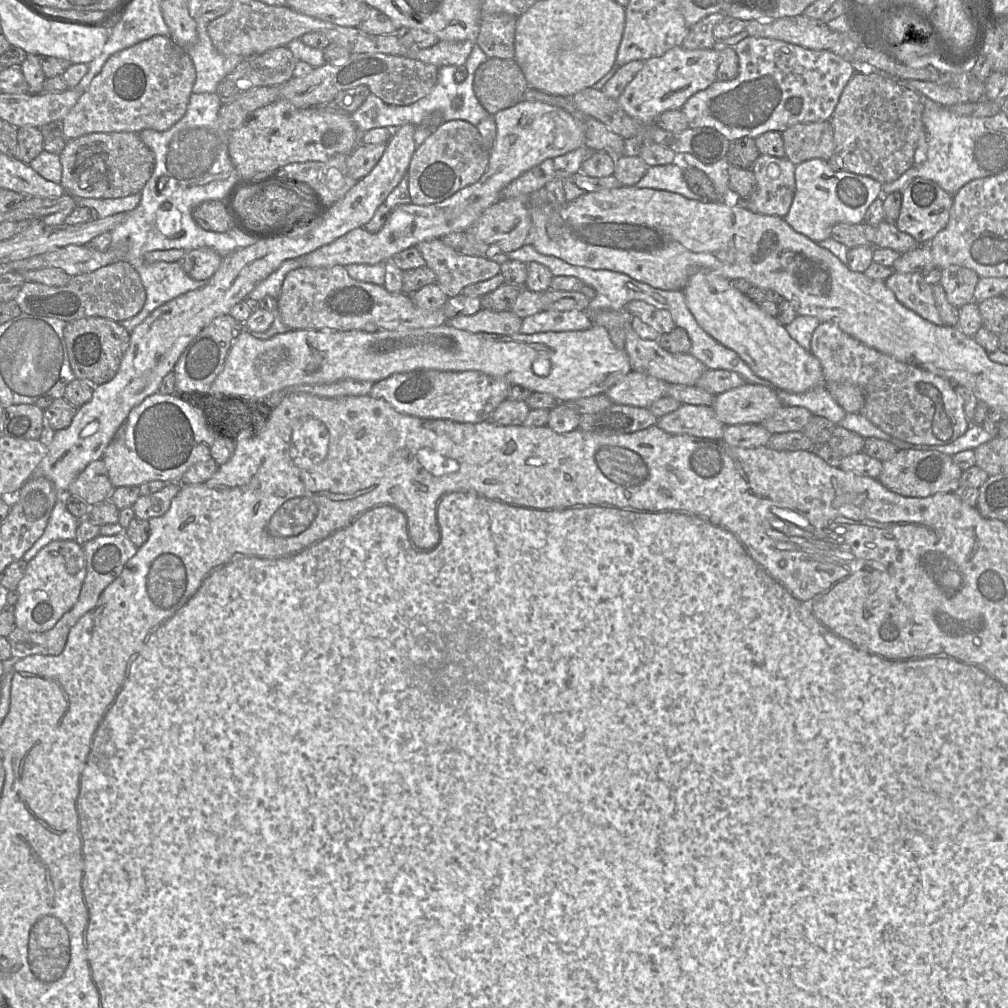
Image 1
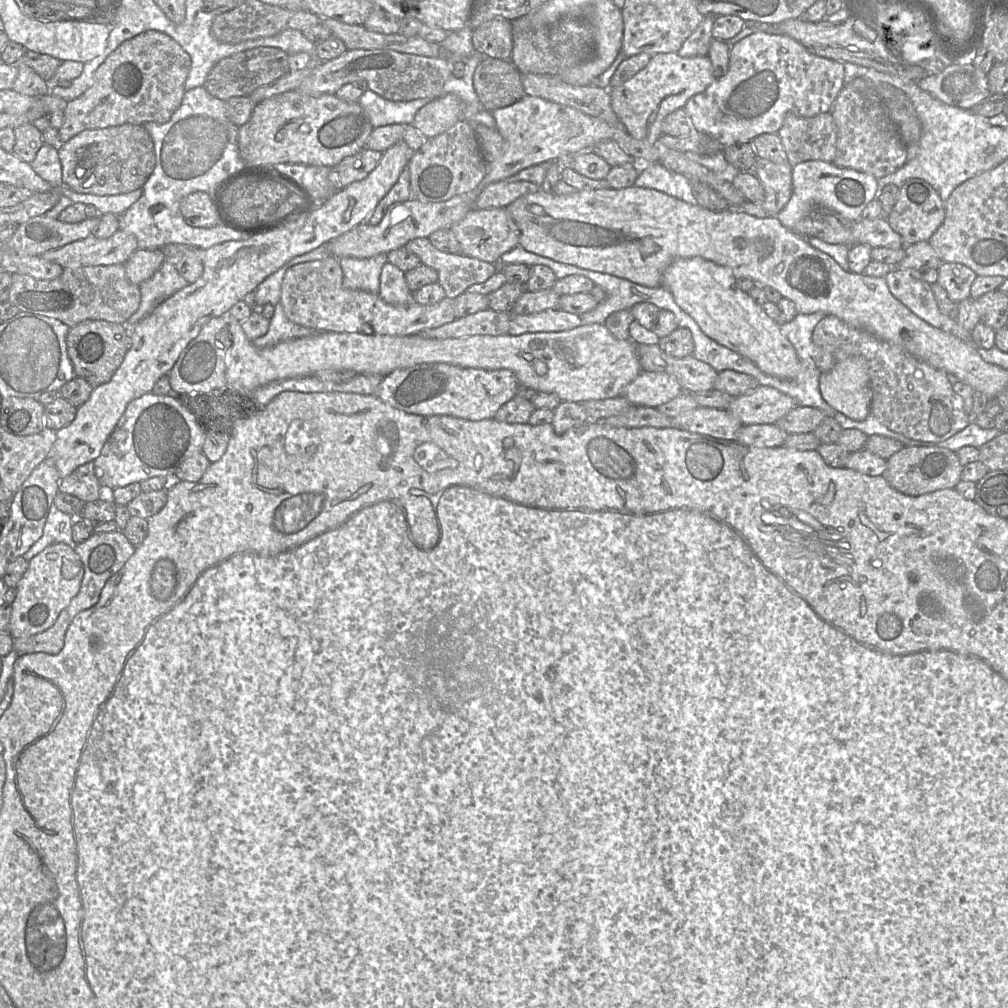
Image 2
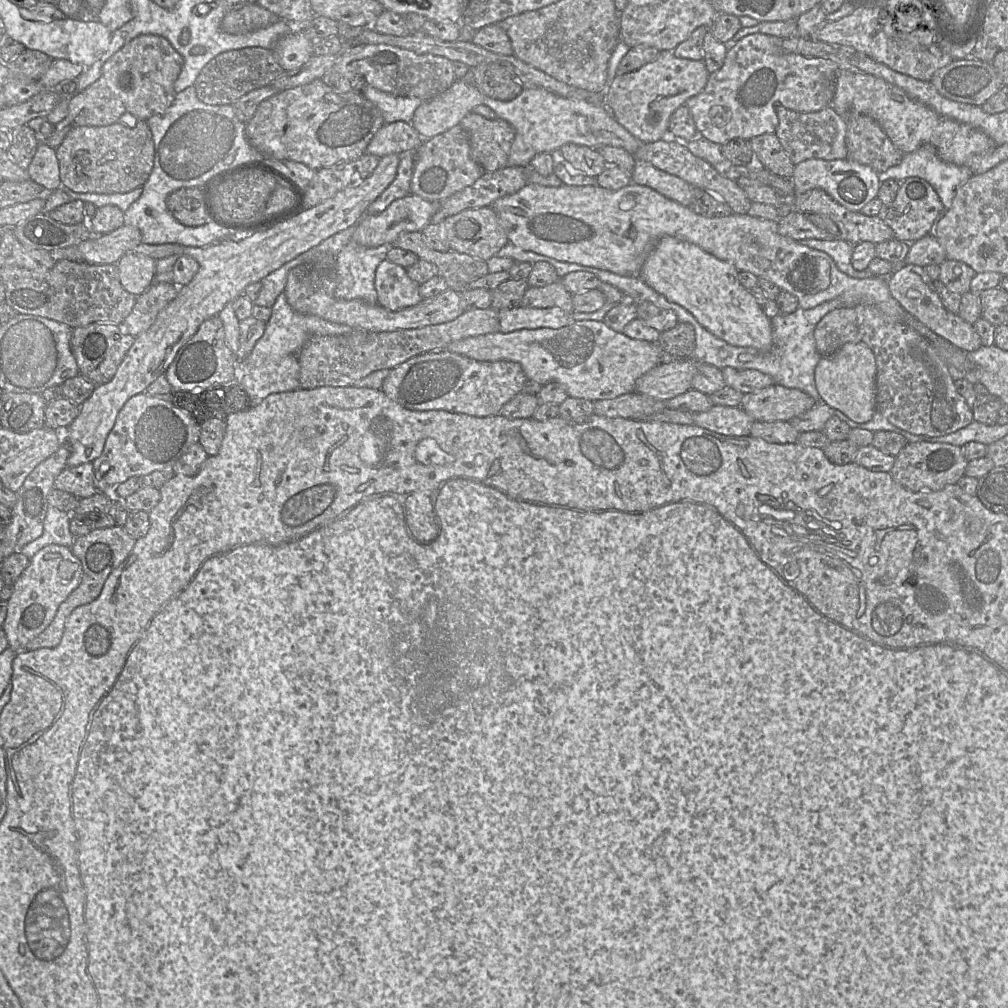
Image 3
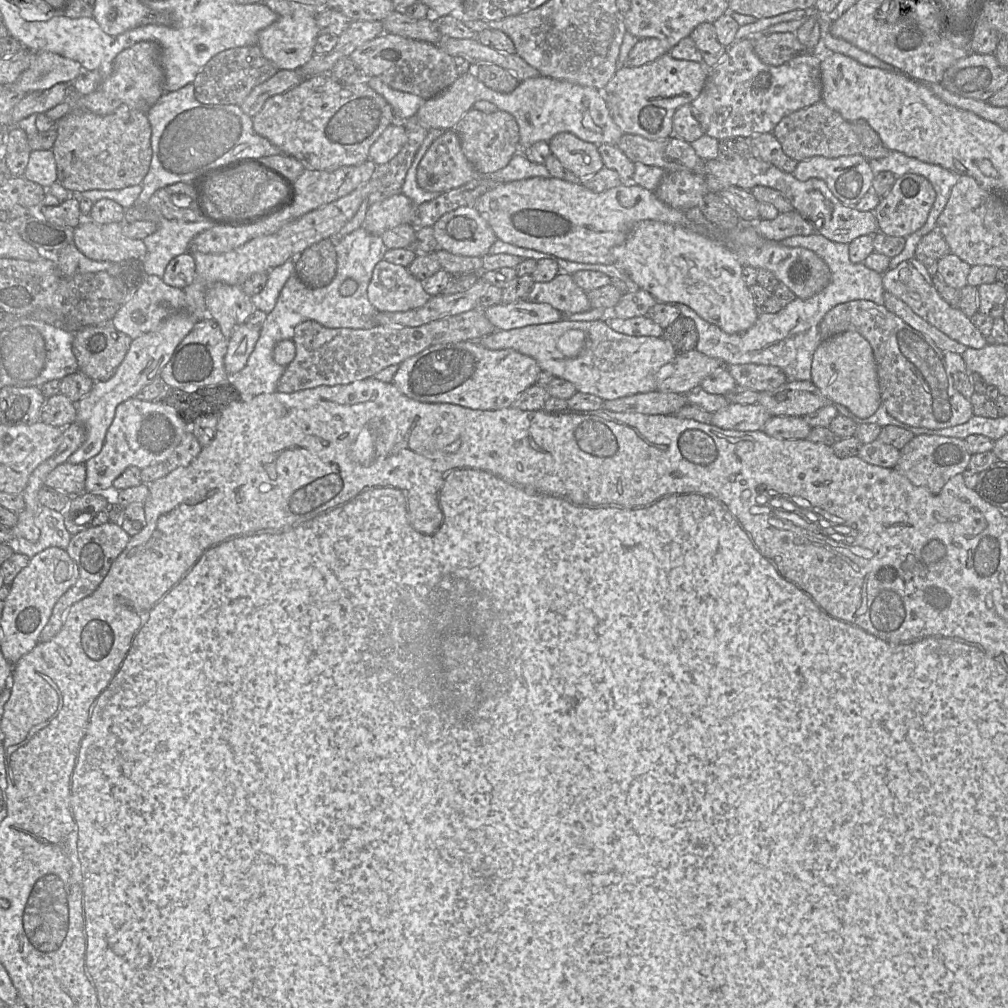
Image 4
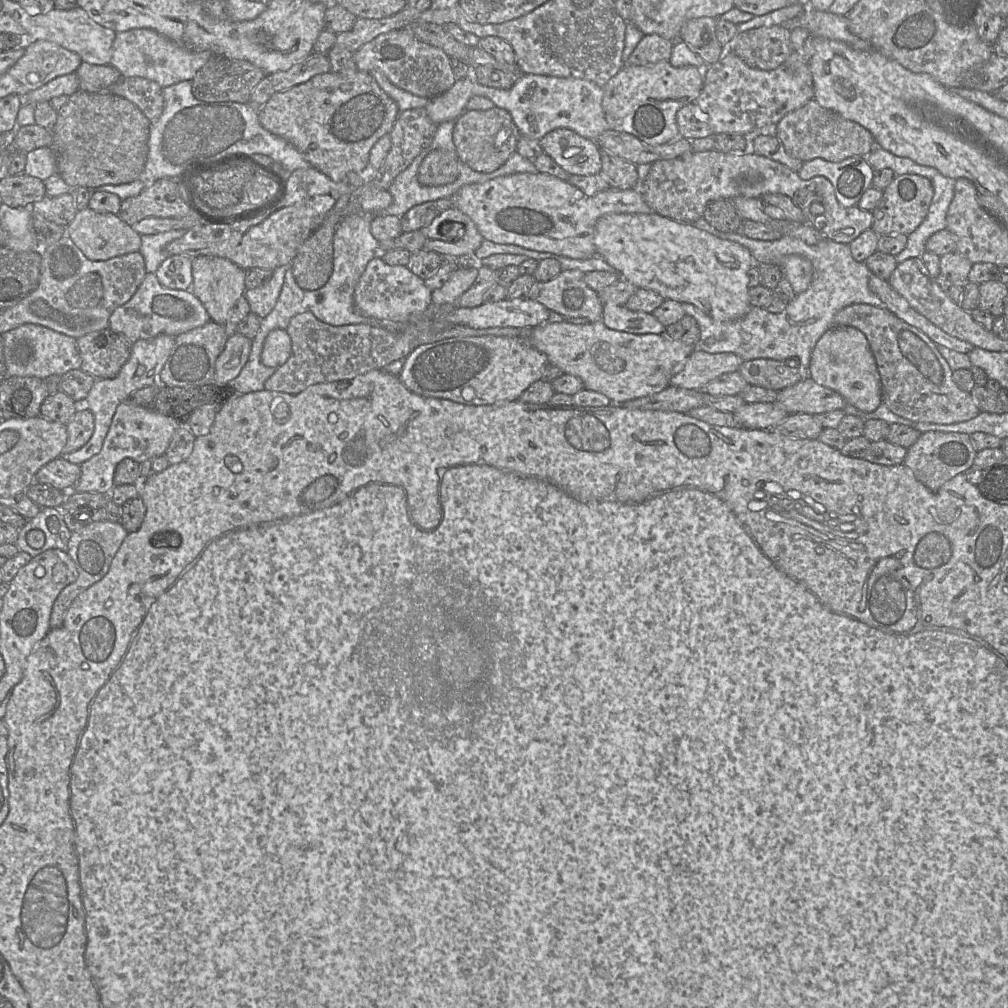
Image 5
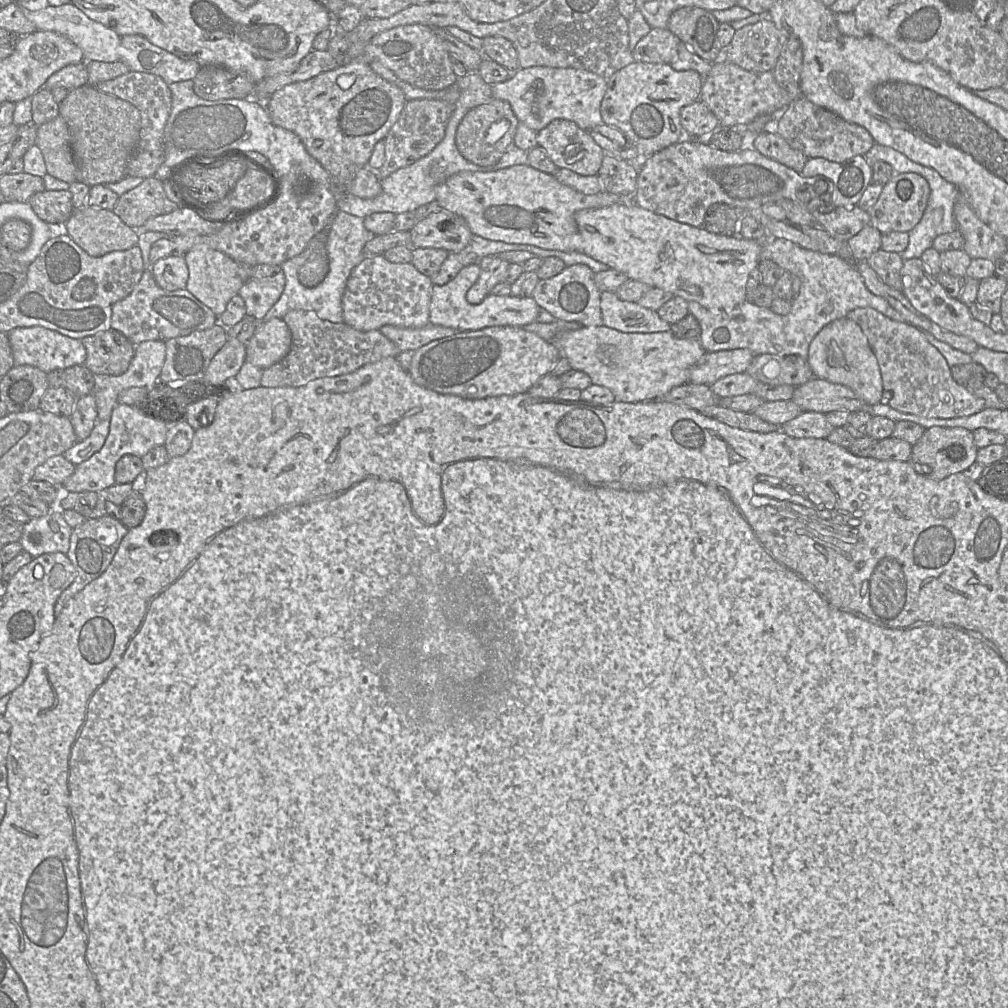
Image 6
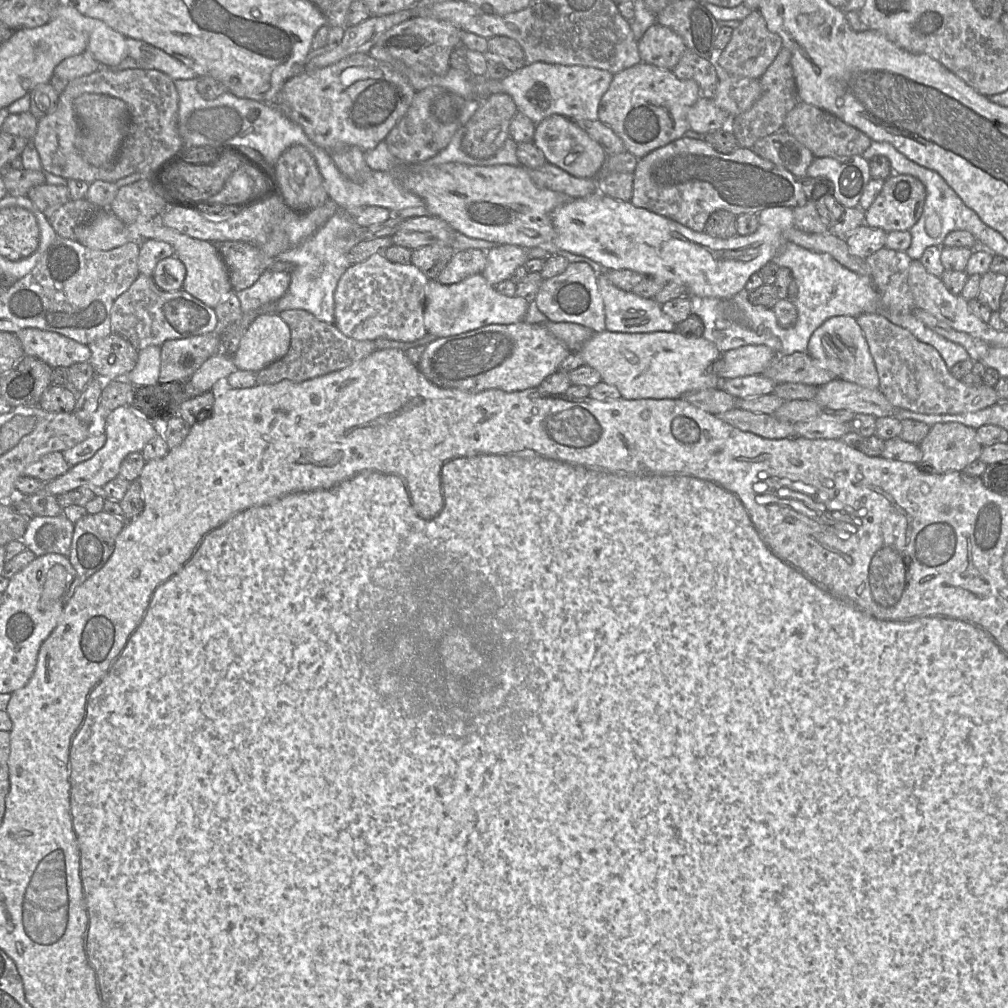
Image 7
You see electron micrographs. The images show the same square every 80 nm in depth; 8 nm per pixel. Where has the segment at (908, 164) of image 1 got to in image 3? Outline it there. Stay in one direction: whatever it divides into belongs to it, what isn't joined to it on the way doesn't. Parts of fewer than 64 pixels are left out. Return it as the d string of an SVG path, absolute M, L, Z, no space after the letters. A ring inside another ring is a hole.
M849 114L842 118L847 125L845 141L848 153L846 159L869 166L877 173L885 172L901 161L903 153L893 145L874 119L863 114Z

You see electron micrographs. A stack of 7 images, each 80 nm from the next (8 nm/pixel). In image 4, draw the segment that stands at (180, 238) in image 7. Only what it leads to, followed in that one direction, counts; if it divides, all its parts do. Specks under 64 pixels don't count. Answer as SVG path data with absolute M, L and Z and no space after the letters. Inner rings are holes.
M215 283L205 294L207 316L219 325L222 334L228 340L236 326L235 305L244 294L242 285Z

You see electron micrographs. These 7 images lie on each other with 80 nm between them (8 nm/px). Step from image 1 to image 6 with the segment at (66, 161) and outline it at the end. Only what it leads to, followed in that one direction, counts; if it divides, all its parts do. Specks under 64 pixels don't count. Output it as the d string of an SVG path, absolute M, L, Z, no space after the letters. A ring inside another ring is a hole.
M84 85L68 92L66 98L59 104L59 116L65 120L69 129L78 182L92 187L98 184L115 183L126 177L127 163L139 141L141 127L140 113L131 103L101 92L94 86Z

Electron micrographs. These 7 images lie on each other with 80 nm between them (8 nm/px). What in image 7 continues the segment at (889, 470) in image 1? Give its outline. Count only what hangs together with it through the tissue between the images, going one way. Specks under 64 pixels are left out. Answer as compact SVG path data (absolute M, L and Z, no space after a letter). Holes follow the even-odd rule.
M959 422L934 424L919 447L922 452L919 466L934 474L963 471L979 458L983 448L977 439L977 429Z

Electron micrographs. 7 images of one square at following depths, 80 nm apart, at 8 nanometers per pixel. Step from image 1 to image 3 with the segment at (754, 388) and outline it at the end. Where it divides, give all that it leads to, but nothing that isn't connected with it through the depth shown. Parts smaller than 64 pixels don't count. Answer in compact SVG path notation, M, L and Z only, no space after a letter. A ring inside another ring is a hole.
M774 384L744 394L740 407L754 422L775 422L789 421L816 404L816 400L799 389Z

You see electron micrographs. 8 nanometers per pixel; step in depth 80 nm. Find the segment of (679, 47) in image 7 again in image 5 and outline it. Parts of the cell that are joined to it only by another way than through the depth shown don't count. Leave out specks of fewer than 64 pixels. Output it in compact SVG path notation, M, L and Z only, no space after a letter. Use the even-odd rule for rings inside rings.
M658 34L644 35L628 58L629 65L642 66L669 61L674 42Z

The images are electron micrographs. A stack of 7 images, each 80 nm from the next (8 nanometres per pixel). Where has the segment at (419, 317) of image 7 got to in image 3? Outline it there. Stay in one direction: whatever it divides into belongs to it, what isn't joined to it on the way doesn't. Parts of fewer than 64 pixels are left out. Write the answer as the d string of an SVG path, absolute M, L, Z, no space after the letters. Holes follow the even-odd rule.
M388 259L376 268L374 285L377 304L391 311L414 306L422 300L420 285L408 276L404 267Z

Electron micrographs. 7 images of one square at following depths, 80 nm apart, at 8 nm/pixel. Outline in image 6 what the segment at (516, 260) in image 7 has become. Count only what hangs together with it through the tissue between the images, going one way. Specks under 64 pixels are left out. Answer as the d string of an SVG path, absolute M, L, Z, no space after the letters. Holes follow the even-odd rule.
M489 255L479 261L480 275L466 294L471 304L480 303L498 283L504 282L510 263L496 255Z

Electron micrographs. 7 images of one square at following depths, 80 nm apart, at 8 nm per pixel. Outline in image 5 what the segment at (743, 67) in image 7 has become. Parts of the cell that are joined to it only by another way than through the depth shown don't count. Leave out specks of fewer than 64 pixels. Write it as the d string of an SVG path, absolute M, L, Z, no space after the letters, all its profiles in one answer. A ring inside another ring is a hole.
M781 25L758 27L737 33L726 45L726 54L734 53L749 67L770 71L778 68L792 51L791 31Z

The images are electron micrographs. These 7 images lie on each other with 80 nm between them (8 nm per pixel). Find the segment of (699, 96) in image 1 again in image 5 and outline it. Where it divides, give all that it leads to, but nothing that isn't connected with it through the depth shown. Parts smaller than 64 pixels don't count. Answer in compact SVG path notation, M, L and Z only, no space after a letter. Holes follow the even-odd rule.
M728 53L703 69L703 87L695 103L709 124L712 135L747 135L754 130L773 128L785 115L804 106L813 98L813 77L808 64L803 64L798 69L788 69L782 64L774 70L765 71L749 67L737 55Z

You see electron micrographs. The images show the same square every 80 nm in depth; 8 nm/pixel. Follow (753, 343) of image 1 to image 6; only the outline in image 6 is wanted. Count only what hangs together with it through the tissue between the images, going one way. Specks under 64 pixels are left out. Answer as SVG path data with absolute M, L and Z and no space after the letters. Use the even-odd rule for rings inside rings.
M624 201L603 208L583 209L575 213L575 220L581 236L579 252L624 273L628 279L663 289L687 302L698 302L707 309L730 311L746 301L749 274L761 261L761 242L758 240L714 234L703 226L694 227L670 219L641 208L634 202Z

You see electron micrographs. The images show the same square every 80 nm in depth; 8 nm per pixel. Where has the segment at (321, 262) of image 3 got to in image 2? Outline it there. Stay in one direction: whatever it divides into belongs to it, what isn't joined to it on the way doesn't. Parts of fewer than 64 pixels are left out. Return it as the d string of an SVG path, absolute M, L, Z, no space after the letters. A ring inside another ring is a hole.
M387 253L370 258L342 257L338 261L343 271L342 284L345 288L379 294L380 274L388 261Z

